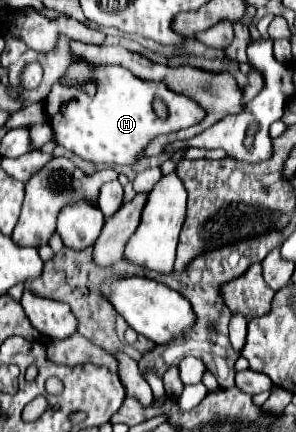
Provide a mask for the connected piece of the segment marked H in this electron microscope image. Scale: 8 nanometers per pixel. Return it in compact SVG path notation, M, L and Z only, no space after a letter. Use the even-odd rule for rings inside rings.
M78 62L68 66L68 76L80 78L80 82L96 78L98 92L94 98L88 98L88 94L78 86L62 86L60 82L52 86L50 94L46 96L46 114L54 134L52 140L78 154L80 158L96 164L134 164L138 154L156 134L190 128L198 124L206 114L194 100L170 92L166 84L140 80L130 70L120 66L90 68ZM154 100L162 100L166 104L168 116L164 120L154 112Z

